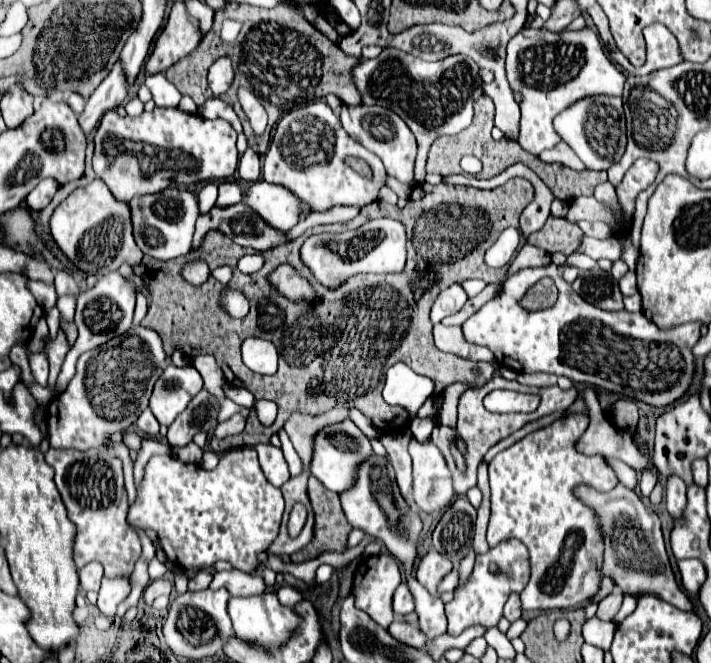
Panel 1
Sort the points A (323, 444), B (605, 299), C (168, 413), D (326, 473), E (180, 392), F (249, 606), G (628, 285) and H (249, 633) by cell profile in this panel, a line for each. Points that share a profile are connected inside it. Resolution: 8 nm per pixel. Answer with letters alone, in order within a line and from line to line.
A D
B
C E
F H
G

